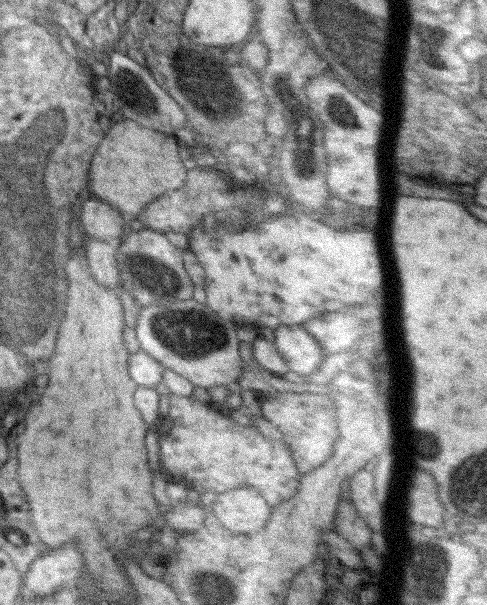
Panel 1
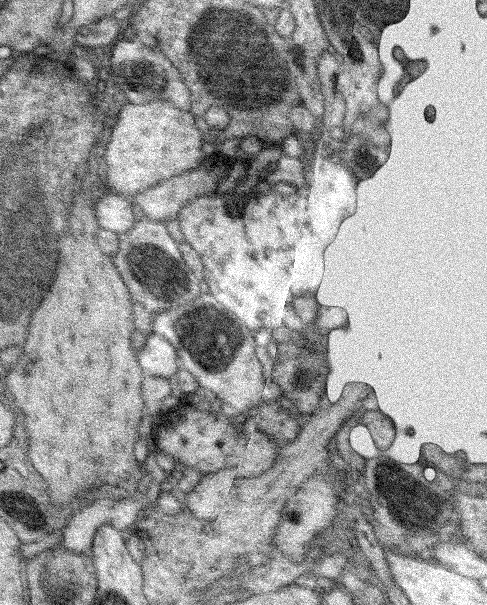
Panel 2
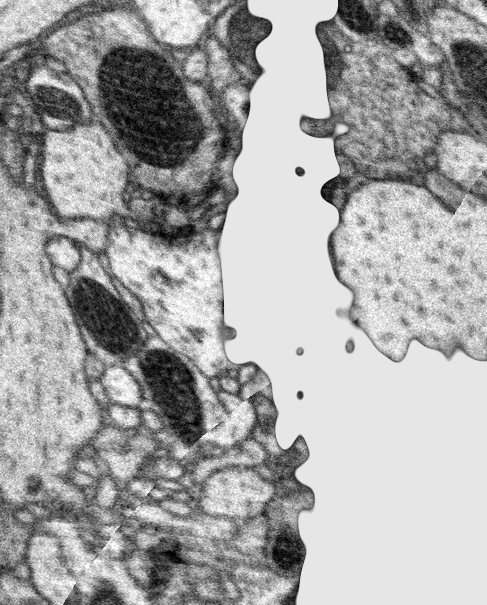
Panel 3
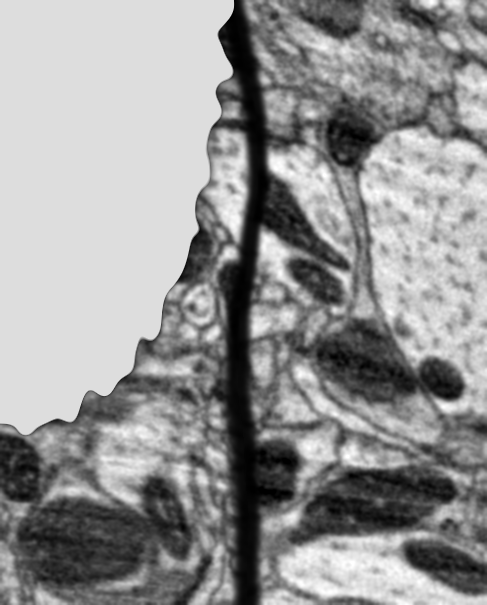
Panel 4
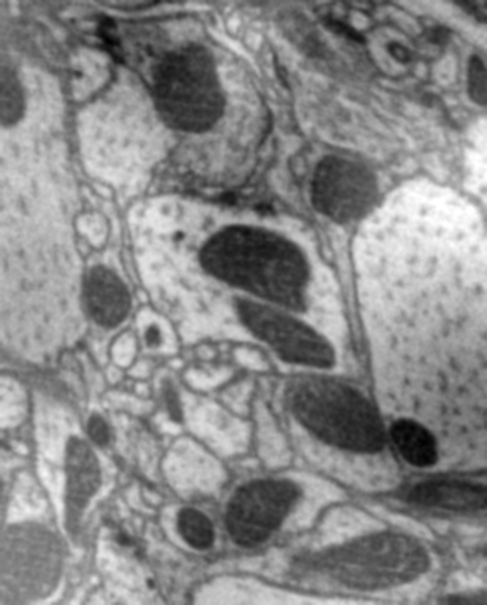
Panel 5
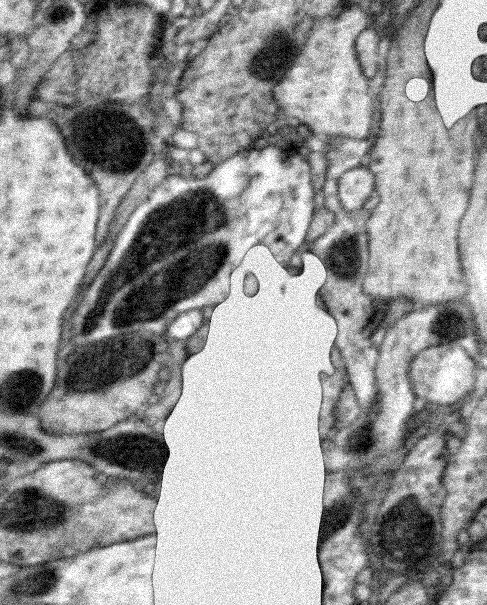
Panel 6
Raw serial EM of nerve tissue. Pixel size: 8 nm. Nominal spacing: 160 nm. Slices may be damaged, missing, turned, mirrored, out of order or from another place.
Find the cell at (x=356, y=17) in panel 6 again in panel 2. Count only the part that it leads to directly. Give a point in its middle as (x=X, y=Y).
(x=154, y=141)

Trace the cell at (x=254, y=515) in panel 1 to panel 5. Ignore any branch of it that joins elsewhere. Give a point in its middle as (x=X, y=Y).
(x=188, y=469)

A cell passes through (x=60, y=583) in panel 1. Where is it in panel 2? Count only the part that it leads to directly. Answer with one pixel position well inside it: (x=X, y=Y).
(x=77, y=536)

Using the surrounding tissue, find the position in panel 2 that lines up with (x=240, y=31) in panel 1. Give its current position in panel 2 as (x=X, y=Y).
(x=275, y=3)

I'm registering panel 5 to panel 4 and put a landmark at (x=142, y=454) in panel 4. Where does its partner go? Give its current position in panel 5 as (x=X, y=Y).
(x=66, y=485)

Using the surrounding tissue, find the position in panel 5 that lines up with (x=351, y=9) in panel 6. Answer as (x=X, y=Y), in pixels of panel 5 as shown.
(x=115, y=41)

